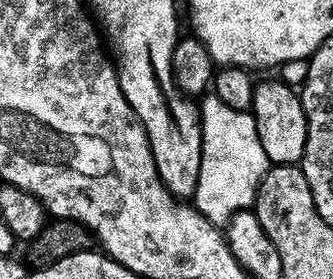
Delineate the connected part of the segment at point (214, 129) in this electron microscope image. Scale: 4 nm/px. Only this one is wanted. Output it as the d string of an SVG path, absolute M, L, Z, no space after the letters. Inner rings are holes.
M215 94L199 101L202 154L198 170L198 186L194 197L196 209L217 226L227 225L236 212L251 209L256 191L267 174L270 161L258 138L256 117L251 111L230 110Z

